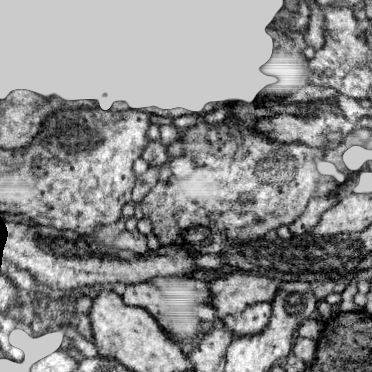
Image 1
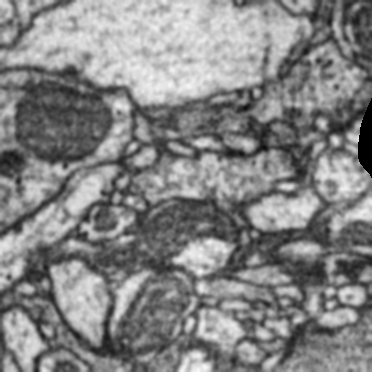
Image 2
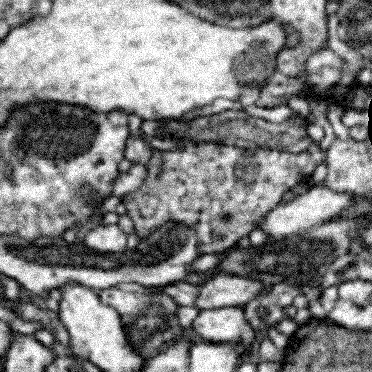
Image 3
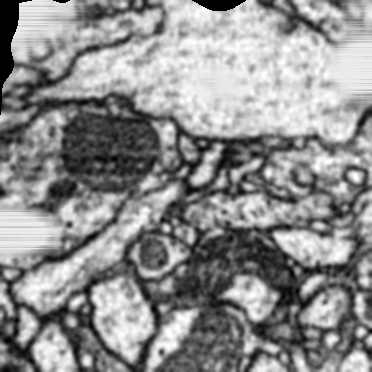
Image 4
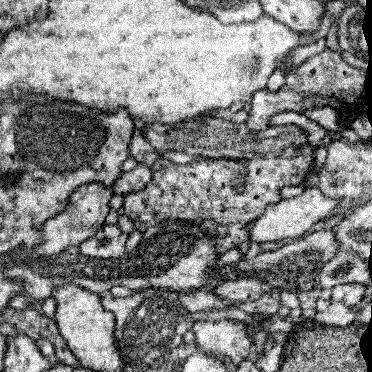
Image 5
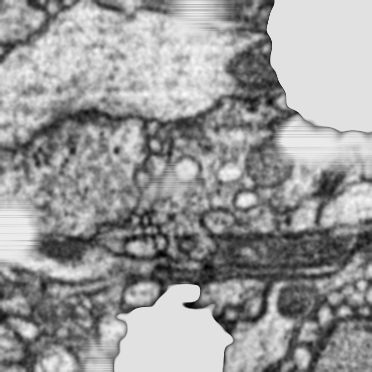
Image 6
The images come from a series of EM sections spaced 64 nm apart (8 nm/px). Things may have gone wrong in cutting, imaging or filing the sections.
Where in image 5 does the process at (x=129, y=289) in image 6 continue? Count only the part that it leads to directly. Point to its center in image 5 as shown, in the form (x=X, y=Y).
(x=148, y=323)

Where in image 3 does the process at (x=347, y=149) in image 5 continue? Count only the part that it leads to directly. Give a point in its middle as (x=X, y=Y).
(x=357, y=168)

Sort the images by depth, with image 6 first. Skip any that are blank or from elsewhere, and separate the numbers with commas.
6, 1, 3, 5, 2, 4

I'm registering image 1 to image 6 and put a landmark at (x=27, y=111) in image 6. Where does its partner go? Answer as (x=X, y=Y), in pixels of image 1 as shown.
(x=29, y=115)

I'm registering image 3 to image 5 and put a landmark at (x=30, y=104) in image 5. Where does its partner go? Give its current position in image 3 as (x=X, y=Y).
(x=31, y=101)

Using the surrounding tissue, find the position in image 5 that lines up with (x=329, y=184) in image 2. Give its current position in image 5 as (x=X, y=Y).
(x=331, y=182)

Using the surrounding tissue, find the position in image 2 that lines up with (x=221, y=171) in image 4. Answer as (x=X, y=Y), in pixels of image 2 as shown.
(x=172, y=139)

